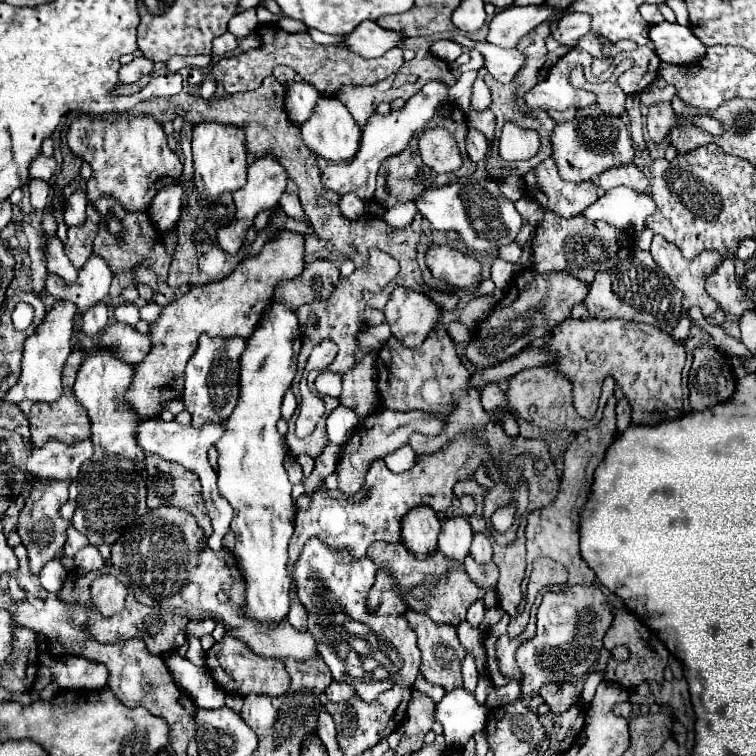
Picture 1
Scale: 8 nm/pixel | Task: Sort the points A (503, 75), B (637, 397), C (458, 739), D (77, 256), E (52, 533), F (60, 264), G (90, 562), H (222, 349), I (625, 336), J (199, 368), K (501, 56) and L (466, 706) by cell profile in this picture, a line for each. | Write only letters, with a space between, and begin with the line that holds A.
A K
B I
C L
D
E
F
G
H J

